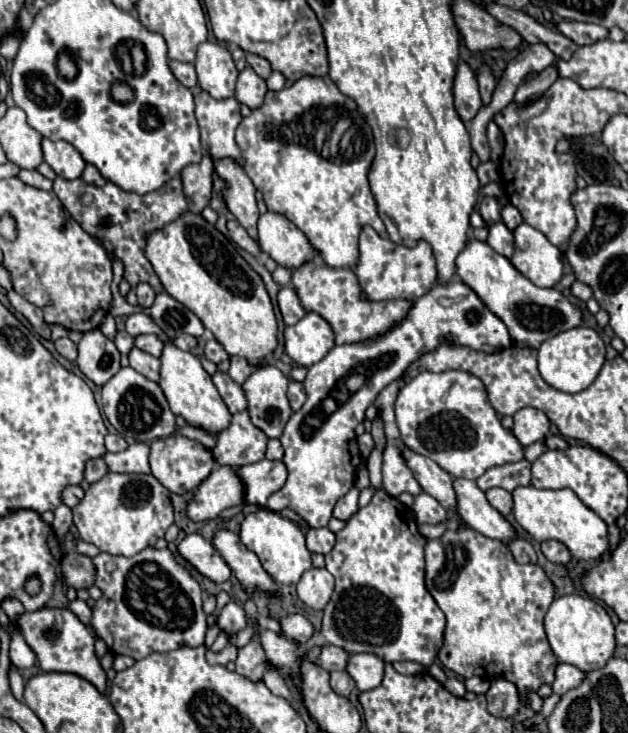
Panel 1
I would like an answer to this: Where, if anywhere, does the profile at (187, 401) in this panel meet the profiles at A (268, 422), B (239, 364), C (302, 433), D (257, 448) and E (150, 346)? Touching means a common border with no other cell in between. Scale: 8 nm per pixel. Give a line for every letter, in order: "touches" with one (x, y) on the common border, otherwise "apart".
A: apart
B: apart
C: apart
D: touches (227, 426)
E: touches (161, 349)

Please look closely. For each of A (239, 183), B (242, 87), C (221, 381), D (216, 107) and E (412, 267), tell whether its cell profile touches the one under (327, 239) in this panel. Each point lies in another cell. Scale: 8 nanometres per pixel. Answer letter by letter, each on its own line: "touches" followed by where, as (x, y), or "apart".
A: touches (250, 179)
B: touches (263, 101)
C: apart
D: touches (237, 143)
E: touches (358, 240)

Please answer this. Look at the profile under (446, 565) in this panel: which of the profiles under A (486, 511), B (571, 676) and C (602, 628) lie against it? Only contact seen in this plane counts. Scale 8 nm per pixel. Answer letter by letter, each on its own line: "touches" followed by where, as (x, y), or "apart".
A: touches (486, 535)
B: touches (553, 673)
C: touches (545, 632)

